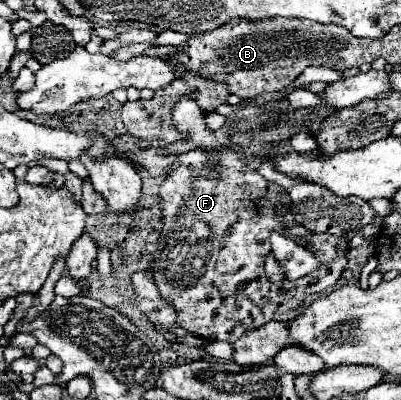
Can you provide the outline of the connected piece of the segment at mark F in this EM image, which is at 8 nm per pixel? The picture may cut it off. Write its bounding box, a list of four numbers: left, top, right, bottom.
[150,96,348,342]

